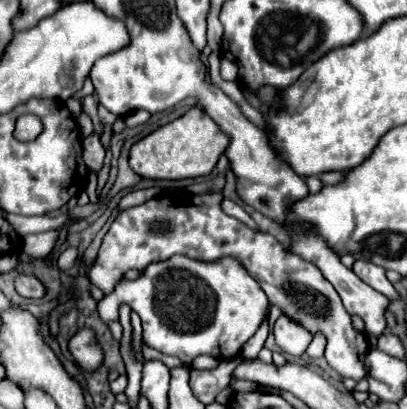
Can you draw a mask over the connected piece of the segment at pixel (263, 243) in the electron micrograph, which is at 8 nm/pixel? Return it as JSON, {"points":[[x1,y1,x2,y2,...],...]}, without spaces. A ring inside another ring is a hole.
{"points":[[220,193,178,195,178,197,160,195,142,205,124,209,122,213,118,213,114,223,110,225,104,237,104,243,100,247,100,253,88,271,90,283,102,289,104,293,110,293,116,281,120,281,128,269,144,271,150,263,164,261,176,253,198,259,198,261,214,261,226,255,234,255,236,259,242,261,248,273,266,291,270,305,280,307,284,315,304,325,310,333,322,331,326,335,328,365,336,369,342,377,360,381,366,375,366,369,364,369,364,357,358,355,356,347,360,345,360,341,362,341,362,347,368,347,368,345,360,337,360,333,352,327,352,319,346,313,332,283,324,279,322,271,316,265,304,261,302,257,288,253,284,245,278,243,272,235,256,233,248,229,244,223,240,223,238,219,228,217,222,211,220,203,222,203],[150,221,168,221,170,231,152,233]]}

